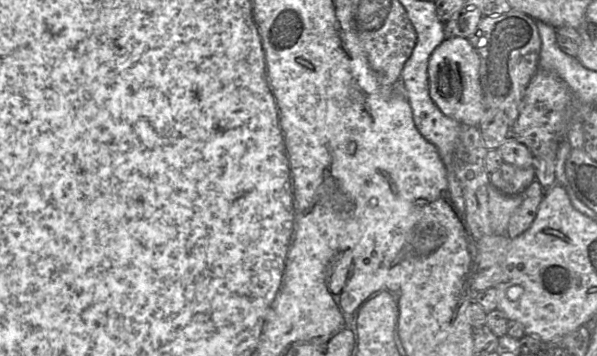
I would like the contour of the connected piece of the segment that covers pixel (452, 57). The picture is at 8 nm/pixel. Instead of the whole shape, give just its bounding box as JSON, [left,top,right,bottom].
[428,38,486,126]

